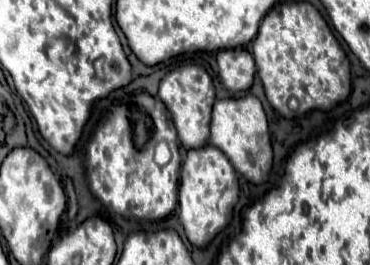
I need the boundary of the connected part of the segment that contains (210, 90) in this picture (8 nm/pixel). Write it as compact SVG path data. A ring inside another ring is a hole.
M189 63L169 71L159 85L159 99L167 105L177 127L179 141L185 149L203 147L207 143L207 129L211 123L211 107L215 103L215 87L205 67Z

